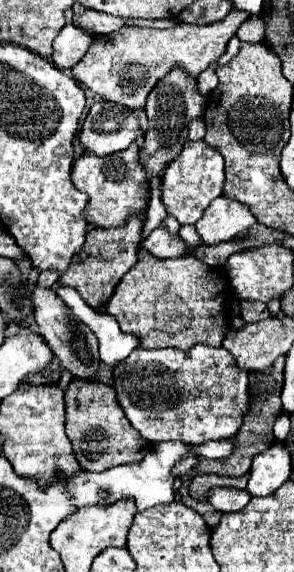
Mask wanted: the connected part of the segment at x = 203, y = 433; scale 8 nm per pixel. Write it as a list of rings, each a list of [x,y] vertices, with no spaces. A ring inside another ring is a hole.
[[[193,345],[189,351],[137,349],[135,363],[117,363],[113,369],[113,387],[117,401],[129,423],[151,443],[183,441],[201,445],[233,437],[243,415],[249,411],[247,373],[235,367],[235,359],[223,347]],[[151,355],[151,361],[147,357]]]

